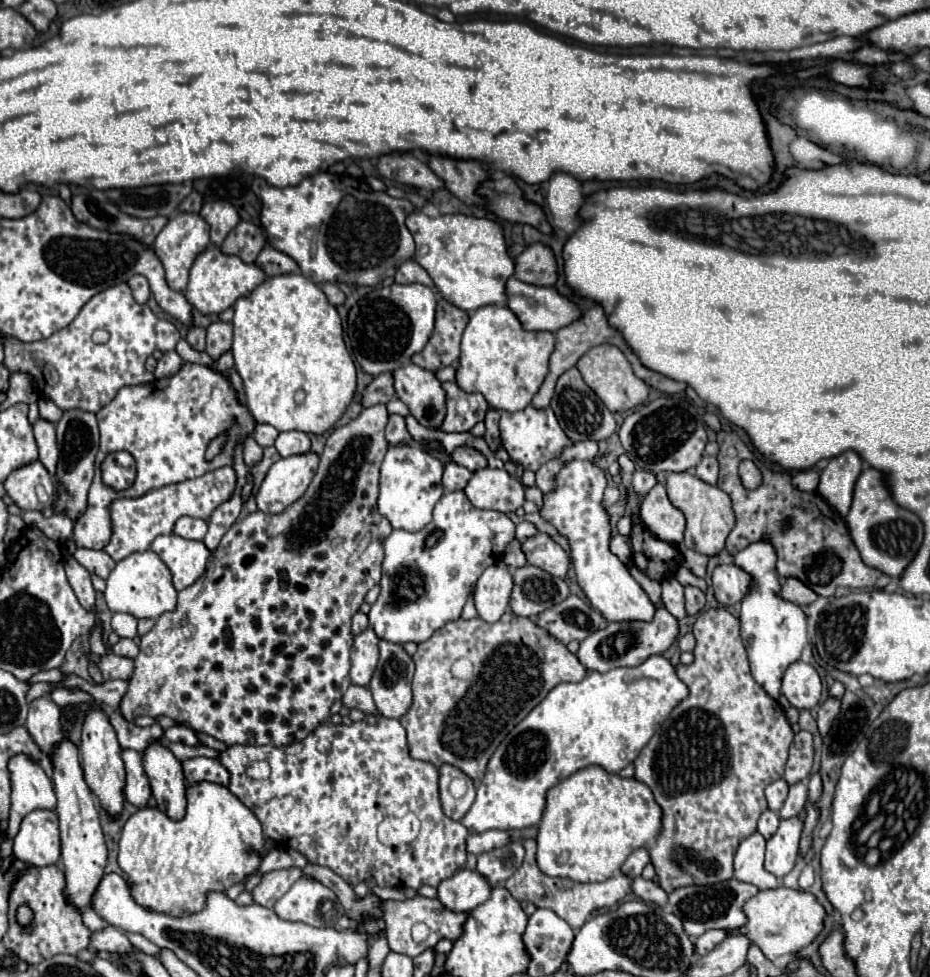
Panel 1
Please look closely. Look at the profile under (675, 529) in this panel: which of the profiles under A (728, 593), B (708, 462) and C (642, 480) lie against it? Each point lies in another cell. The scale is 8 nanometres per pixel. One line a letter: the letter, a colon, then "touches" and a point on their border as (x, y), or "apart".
A: apart
B: apart
C: touches (650, 489)

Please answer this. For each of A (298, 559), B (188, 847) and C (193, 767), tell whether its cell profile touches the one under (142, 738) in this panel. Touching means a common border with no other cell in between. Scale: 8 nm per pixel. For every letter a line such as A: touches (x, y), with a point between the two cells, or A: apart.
A: touches (124, 717)
B: apart
C: apart

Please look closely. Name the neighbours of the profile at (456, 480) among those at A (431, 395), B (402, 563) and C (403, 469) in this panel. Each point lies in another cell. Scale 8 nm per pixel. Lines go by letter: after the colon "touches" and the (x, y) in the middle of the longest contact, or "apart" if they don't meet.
A: apart
B: touches (453, 491)
C: touches (441, 479)

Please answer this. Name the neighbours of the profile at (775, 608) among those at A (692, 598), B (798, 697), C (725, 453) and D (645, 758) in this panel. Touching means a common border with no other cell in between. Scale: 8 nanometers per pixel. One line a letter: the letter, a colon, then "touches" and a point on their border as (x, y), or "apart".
A: apart
B: touches (784, 674)
C: touches (774, 549)
D: touches (749, 661)

